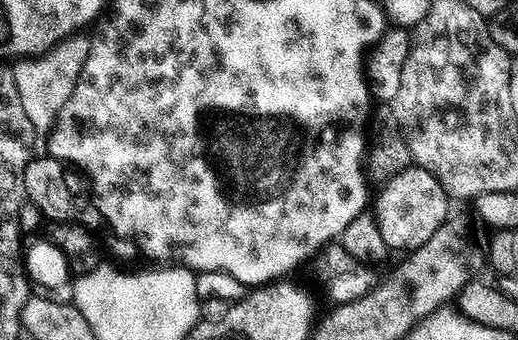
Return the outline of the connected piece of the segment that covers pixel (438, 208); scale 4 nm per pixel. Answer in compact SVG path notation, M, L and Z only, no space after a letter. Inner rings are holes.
M414 164L406 166L404 170L397 172L397 176L393 176L388 182L382 183L380 190L383 191L380 192L376 204L374 201L373 212L381 228L381 236L385 239L388 251L403 250L399 252L410 252L416 250L418 246L425 244L425 240L429 240L429 236L433 236L433 232L437 232L437 228L441 228L448 221L448 192L442 181L436 178L434 174L430 174L425 168Z

